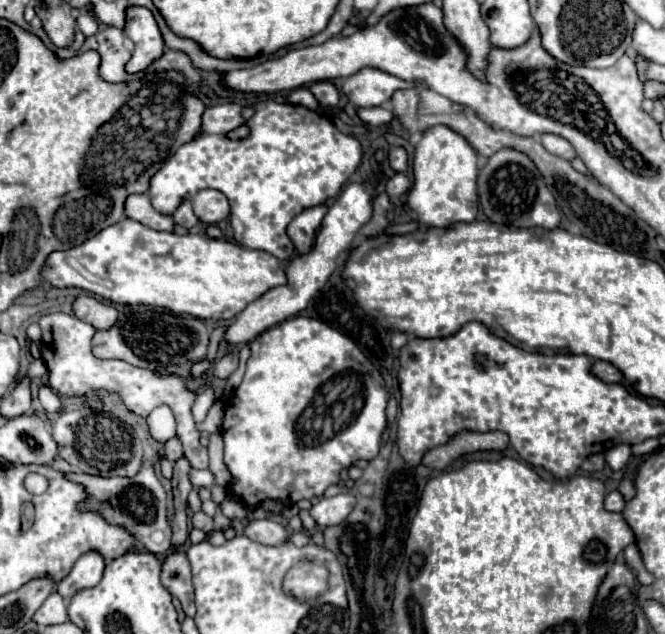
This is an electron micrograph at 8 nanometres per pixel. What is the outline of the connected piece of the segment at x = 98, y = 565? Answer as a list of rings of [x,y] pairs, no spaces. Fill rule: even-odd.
[[[96,550],[84,552],[70,570],[70,574],[58,584],[58,592],[68,600],[76,590],[96,586],[104,574],[104,566],[106,560],[102,554],[98,554]]]

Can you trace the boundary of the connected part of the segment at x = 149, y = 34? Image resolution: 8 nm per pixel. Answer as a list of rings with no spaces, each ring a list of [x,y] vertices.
[[[128,6],[126,8],[126,24],[124,34],[134,42],[132,58],[126,64],[130,74],[136,74],[148,68],[156,58],[164,52],[164,40],[158,30],[158,24],[152,12],[144,6]]]

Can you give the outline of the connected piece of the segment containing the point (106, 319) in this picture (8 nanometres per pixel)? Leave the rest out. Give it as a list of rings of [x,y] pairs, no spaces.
[[[78,296],[74,302],[76,318],[86,324],[92,324],[96,330],[108,330],[118,322],[120,312],[106,302],[96,300],[94,296]]]

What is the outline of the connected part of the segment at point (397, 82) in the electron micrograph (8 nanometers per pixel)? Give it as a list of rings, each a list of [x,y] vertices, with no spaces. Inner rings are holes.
[[[362,68],[348,76],[342,84],[342,92],[358,108],[374,108],[390,102],[396,90],[404,90],[408,84],[378,68]]]

